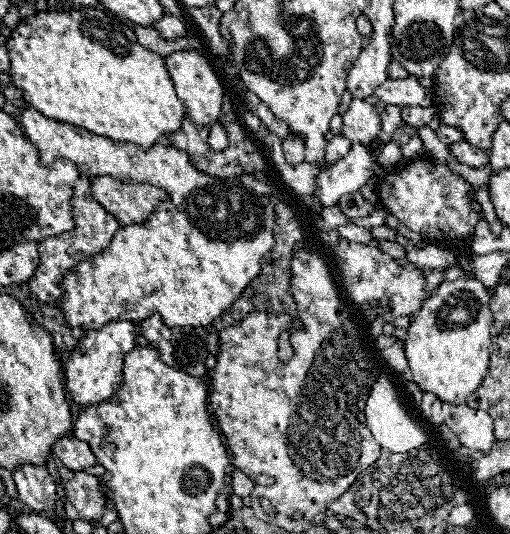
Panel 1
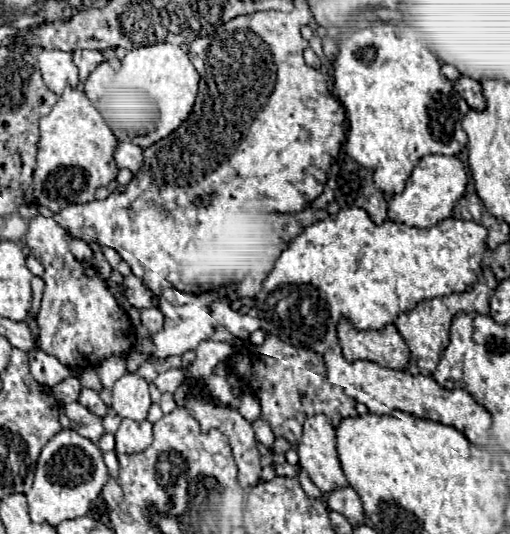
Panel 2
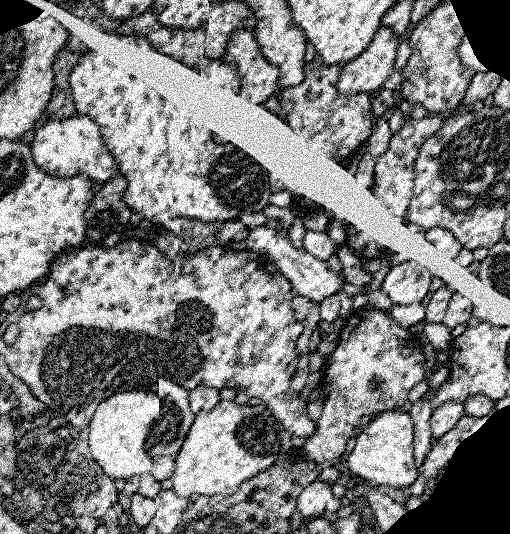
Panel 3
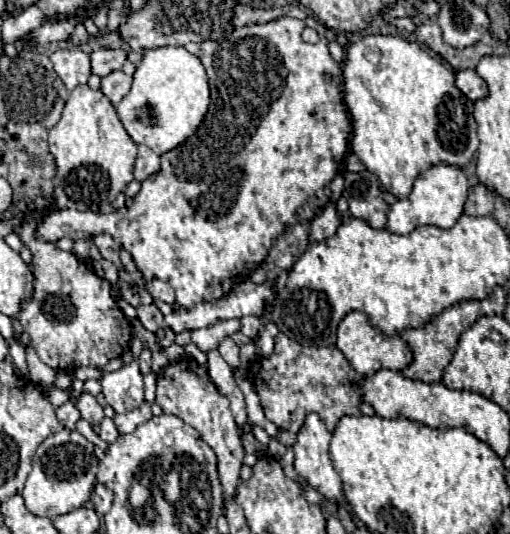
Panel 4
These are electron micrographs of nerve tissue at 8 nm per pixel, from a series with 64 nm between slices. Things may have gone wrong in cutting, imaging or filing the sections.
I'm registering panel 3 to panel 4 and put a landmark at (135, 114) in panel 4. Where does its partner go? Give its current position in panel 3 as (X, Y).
(167, 431)

